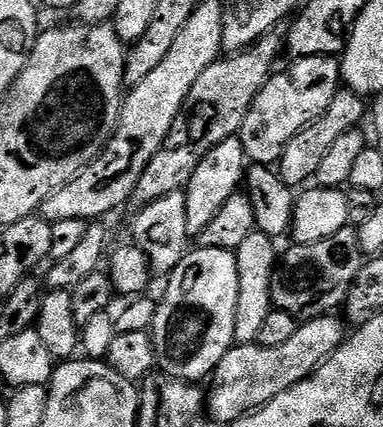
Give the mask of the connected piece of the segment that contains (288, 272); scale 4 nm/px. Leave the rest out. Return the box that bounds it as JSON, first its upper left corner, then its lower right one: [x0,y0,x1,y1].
[272,226,366,321]

